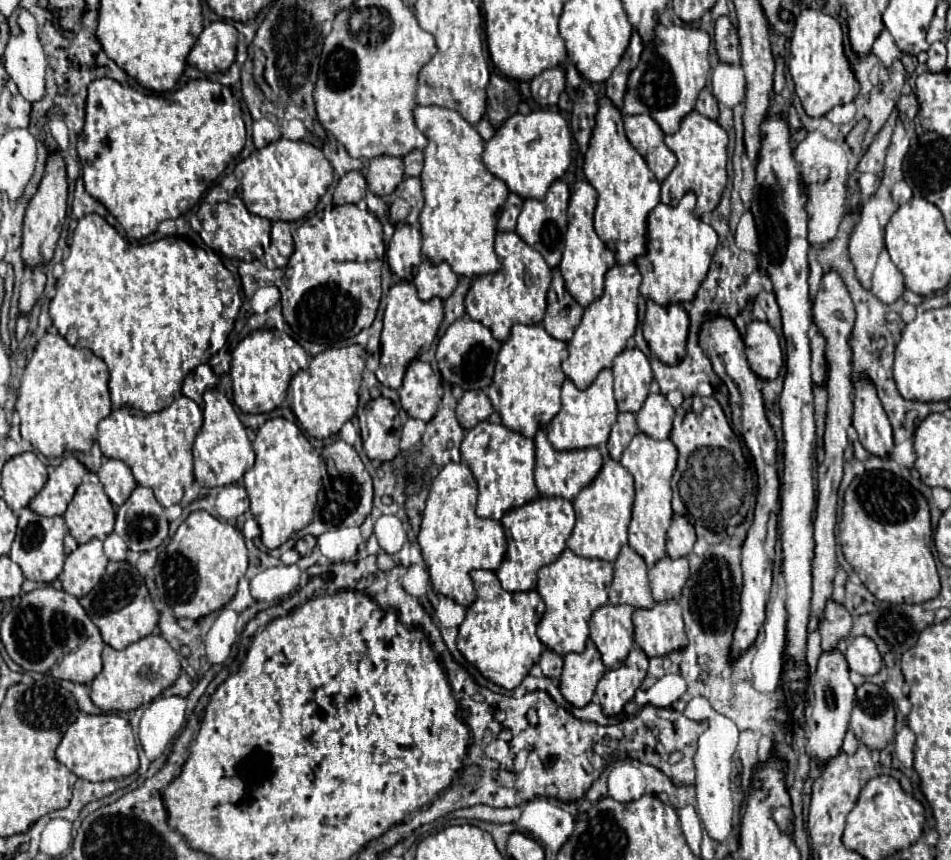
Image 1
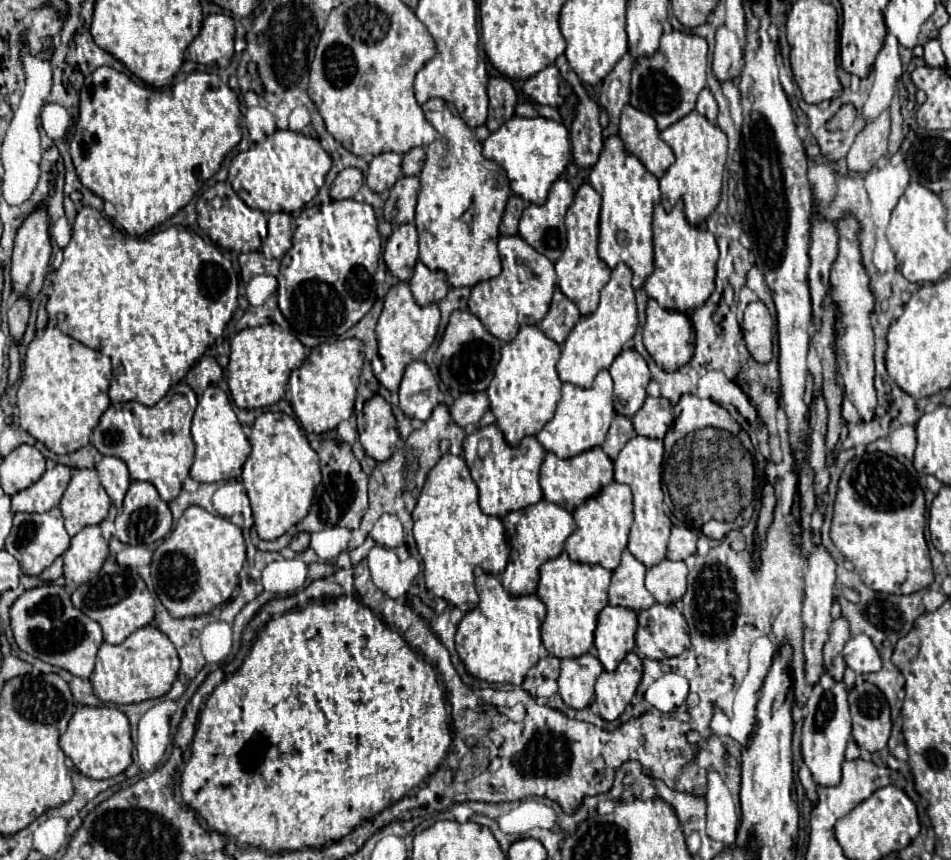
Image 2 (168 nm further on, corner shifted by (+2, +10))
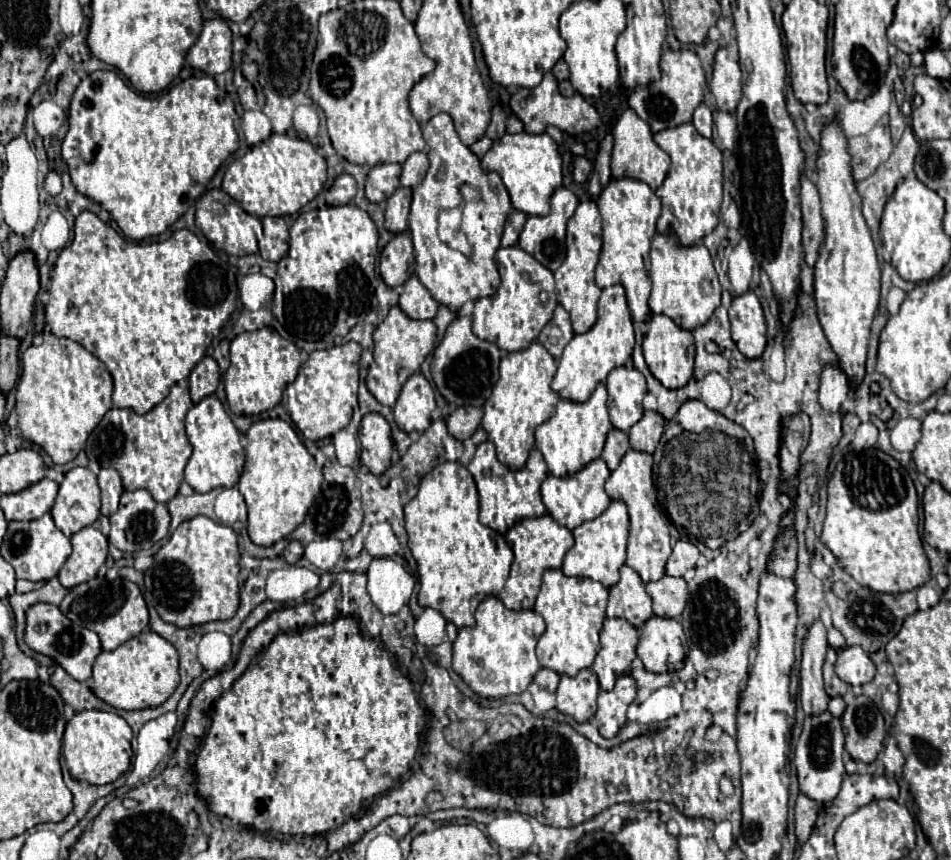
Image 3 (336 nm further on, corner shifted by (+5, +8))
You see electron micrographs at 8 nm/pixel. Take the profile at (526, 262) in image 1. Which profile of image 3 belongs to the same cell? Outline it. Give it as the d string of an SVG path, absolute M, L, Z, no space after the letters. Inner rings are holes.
M519 246L499 248L495 254L495 264L501 272L501 286L493 296L475 300L473 332L481 340L495 342L505 352L523 350L533 340L537 340L541 328L551 320L557 306L553 272L541 266L531 254L527 254ZM541 294L547 294L547 302L541 302Z

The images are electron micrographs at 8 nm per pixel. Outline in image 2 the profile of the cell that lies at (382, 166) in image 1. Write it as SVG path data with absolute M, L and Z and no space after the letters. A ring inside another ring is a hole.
M386 152L386 154L376 156L370 162L370 170L368 170L368 176L366 176L368 188L372 192L378 192L378 194L382 194L384 190L390 190L396 184L396 180L402 176L400 164L402 164L400 154Z

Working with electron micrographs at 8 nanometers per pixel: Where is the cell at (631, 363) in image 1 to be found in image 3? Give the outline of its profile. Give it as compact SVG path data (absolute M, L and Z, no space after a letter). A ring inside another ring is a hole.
M617 366L607 376L609 390L609 416L611 424L623 432L627 432L641 416L643 416L643 396L647 392L645 376L633 366Z

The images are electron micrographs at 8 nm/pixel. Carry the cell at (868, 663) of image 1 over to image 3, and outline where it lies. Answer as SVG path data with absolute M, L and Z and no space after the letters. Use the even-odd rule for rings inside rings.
M847 646L839 650L835 672L841 680L849 682L851 686L863 686L873 680L875 676L875 664L871 662L869 654L861 650L861 646Z

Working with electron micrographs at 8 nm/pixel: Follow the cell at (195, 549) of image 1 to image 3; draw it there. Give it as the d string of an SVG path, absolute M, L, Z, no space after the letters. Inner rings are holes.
M197 516L181 522L171 534L167 544L163 544L153 556L153 566L145 572L145 602L153 606L159 616L175 626L187 628L211 620L229 620L237 612L239 604L239 566L240 552L237 534L231 526L219 524L207 516Z

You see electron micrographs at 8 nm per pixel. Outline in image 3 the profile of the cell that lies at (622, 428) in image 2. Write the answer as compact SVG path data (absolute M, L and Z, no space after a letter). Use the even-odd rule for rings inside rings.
M613 428L607 434L607 442L605 442L601 458L605 460L605 464L609 466L609 470L615 470L627 450L629 450L629 436L627 436L627 432Z

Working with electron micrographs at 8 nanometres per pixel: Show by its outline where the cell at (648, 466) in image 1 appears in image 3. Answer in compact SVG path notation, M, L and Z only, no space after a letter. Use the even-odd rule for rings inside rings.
M629 450L617 470L611 472L605 490L609 498L623 500L629 508L629 544L627 544L627 566L631 566L643 582L659 580L665 574L665 562L671 554L671 542L669 542L669 528L667 528L667 518L663 512L655 508L655 486L653 486L653 456L639 452L639 450Z

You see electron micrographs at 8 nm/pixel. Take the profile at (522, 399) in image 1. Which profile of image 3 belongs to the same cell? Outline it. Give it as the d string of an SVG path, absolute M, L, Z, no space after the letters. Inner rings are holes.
M531 342L529 348L507 352L501 358L501 378L493 386L491 398L485 402L485 416L481 426L487 430L489 440L497 448L497 458L509 468L517 470L525 466L529 450L535 444L535 428L549 420L559 402L559 394L551 390L551 380L557 370L555 358L539 342Z

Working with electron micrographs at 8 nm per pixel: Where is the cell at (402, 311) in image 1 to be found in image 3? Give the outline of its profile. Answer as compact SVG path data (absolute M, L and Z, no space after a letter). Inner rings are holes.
M391 306L387 318L377 326L377 330L373 332L373 364L369 366L368 375L366 377L366 386L385 406L393 406L401 386L405 384L405 380L419 372L419 366L423 364L425 356L435 348L435 324L433 320L413 320L409 318L399 306Z

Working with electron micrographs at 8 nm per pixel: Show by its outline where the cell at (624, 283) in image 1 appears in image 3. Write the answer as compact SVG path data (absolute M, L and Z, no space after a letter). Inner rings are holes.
M613 284L613 286L605 288L599 298L595 326L591 330L587 330L585 334L575 334L573 340L565 346L551 388L561 398L567 398L573 402L585 402L591 396L591 392L595 390L595 386L599 382L605 382L607 374L613 368L623 366L631 358L633 344L635 344L633 318L631 318L629 306L627 306L625 288L621 284Z

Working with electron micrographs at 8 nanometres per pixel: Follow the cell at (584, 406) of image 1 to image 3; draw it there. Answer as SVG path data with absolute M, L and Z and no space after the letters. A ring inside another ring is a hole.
M597 384L595 392L587 402L573 402L561 398L555 414L535 430L535 446L541 450L553 476L571 476L591 460L601 456L609 430L611 420L607 414L607 388L605 384Z

